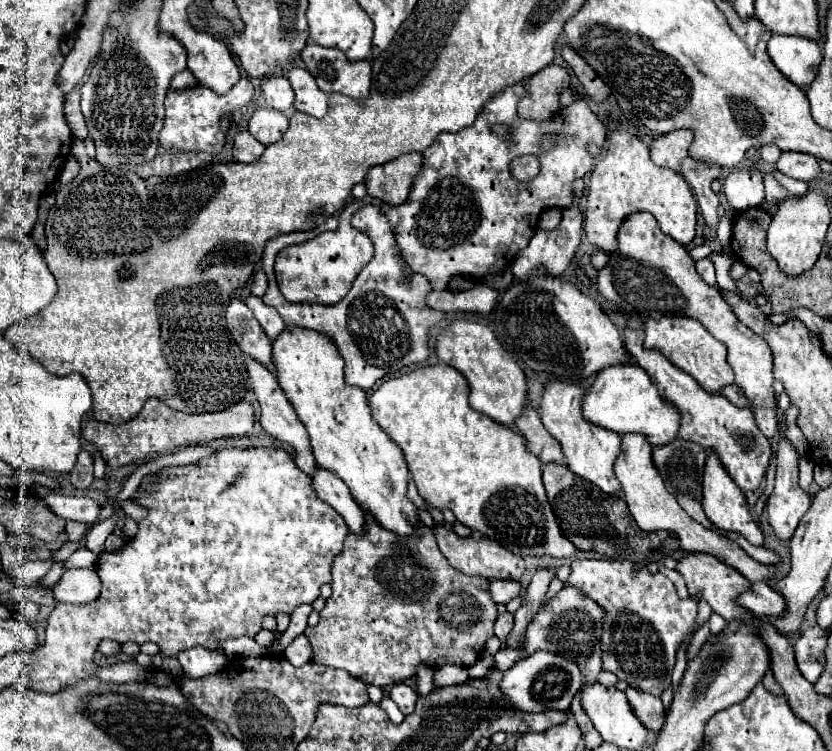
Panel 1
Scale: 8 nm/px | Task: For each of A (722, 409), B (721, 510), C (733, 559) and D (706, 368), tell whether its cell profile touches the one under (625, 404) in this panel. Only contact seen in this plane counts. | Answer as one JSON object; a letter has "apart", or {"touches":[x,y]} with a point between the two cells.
{"A":{"touches":[660,395]},"B":"apart","C":{"touches":[640,434]},"D":"apart"}

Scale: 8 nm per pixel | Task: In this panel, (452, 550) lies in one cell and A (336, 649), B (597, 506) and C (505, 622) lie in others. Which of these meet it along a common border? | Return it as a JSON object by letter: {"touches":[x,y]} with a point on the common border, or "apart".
{"A":{"touches":[452,565]},"B":"apart","C":"apart"}

